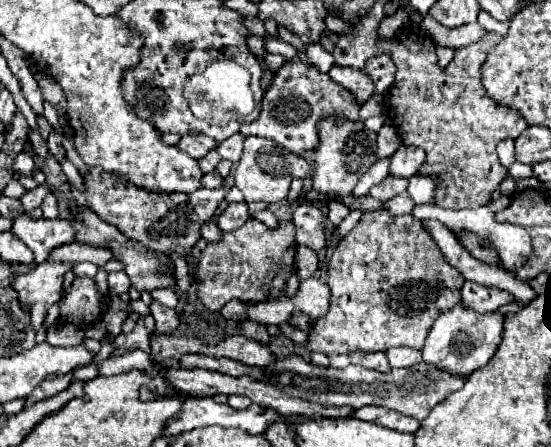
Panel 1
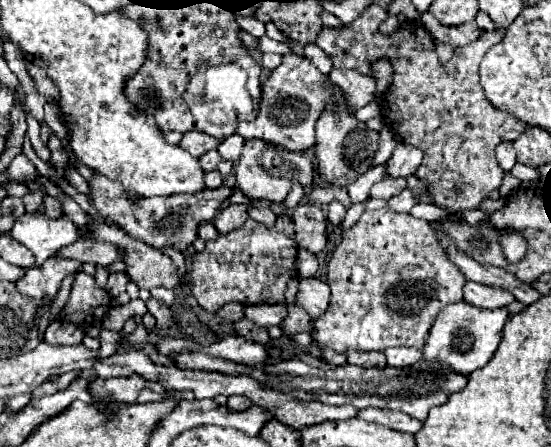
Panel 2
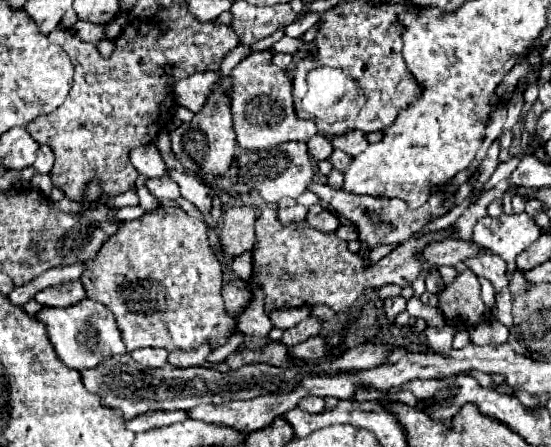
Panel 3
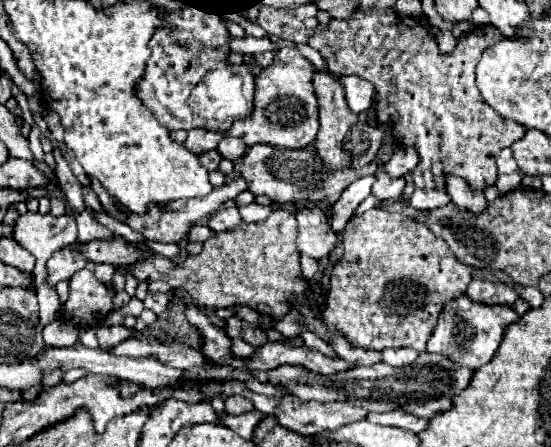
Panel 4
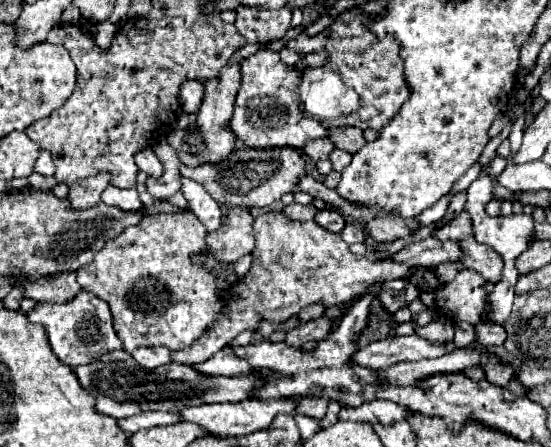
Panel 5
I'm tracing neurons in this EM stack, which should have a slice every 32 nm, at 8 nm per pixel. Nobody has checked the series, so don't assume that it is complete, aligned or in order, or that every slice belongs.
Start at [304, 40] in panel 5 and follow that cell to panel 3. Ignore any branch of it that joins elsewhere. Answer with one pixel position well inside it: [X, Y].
[291, 45]

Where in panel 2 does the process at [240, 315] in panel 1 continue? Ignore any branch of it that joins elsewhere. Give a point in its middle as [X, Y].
[234, 312]

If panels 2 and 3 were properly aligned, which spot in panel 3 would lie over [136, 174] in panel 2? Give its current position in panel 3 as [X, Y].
[414, 174]

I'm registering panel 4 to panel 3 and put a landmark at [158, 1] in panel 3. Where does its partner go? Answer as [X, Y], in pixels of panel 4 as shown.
[392, 1]

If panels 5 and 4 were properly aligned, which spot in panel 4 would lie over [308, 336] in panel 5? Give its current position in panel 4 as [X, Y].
[242, 336]

